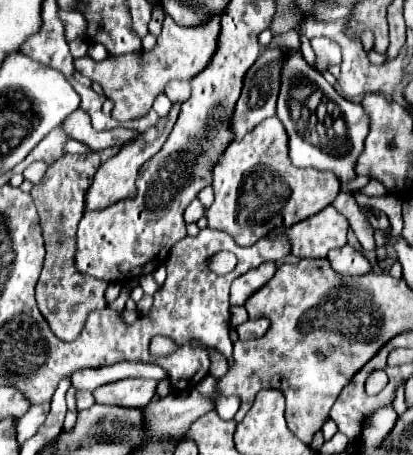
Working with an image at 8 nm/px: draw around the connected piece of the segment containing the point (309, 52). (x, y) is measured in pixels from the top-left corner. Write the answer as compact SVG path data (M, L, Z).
M297 23L295 28L298 33L300 40L303 41L303 47L301 47L301 55L303 55L303 59L307 59L307 63L311 63L311 67L315 67L317 69L317 65L315 65L315 53L313 53L313 49L310 45L310 40L304 36L301 28L301 23Z

